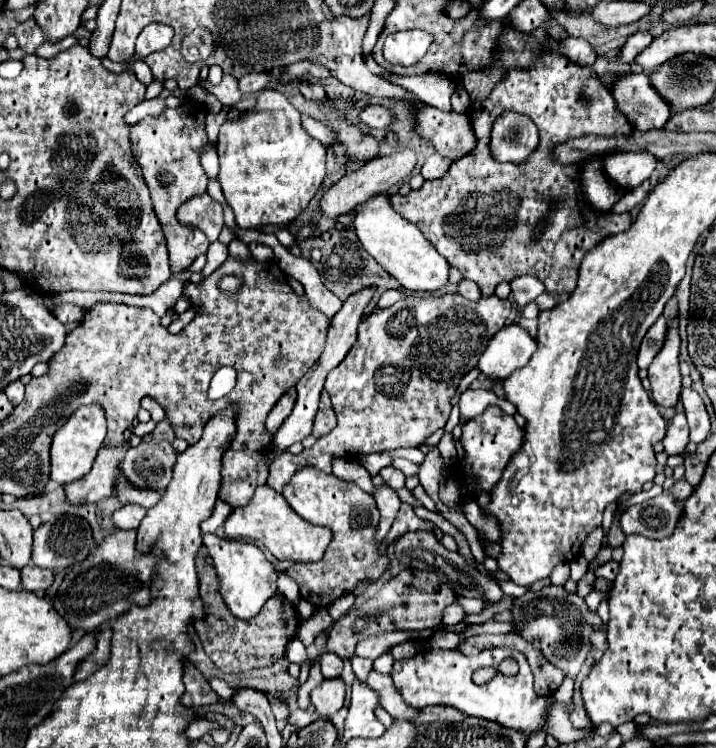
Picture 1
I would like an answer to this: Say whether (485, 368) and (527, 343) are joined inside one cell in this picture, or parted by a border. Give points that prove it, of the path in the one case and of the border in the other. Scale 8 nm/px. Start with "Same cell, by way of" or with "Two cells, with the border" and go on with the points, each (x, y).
Same cell, by way of (503, 348)

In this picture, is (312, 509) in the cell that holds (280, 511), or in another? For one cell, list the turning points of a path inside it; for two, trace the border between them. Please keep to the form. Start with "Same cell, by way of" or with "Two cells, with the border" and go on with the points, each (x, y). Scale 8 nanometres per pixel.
Two cells, with the border (281, 493), (296, 514), (318, 526), (327, 526), (332, 530), (333, 534), (332, 541), (326, 548), (324, 557), (319, 562), (295, 563)

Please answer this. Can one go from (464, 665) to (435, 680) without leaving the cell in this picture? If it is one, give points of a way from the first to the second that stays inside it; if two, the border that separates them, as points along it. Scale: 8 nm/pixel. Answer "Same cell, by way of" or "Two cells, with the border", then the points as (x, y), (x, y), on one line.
Same cell, by way of (445, 676)

